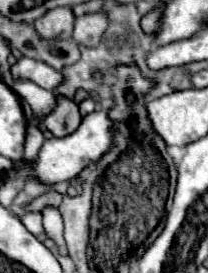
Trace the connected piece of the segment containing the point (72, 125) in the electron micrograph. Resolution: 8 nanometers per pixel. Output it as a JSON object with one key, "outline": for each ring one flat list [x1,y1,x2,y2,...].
{"outline":[[57,96,55,108,45,118,33,116,29,122,35,124,41,132,49,130,55,138,63,138,77,130,77,126,81,124,81,114,73,100,69,100,67,96]]}

